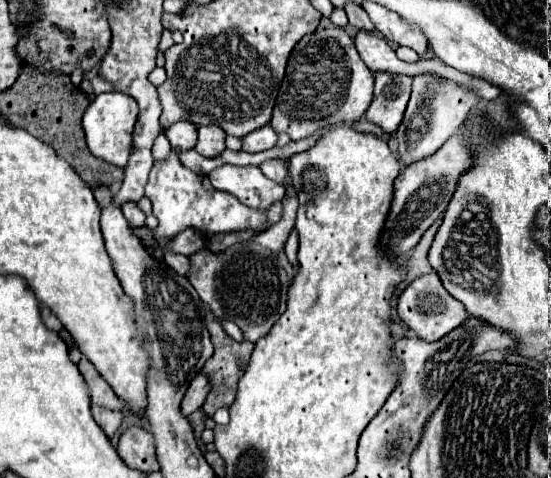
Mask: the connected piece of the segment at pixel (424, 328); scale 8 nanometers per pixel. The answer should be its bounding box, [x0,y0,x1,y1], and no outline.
[397,271,467,341]

